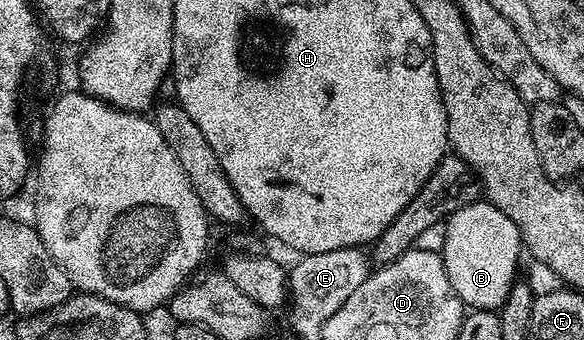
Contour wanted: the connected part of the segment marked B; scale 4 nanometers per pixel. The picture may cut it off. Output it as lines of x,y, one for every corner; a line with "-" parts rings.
484,200
467,204
448,215
444,226
445,243
439,246
439,253
445,261
451,288
455,288
466,307
500,311
514,282
519,278
517,261
523,255
519,228
511,220
507,220
507,216
499,212
499,208

